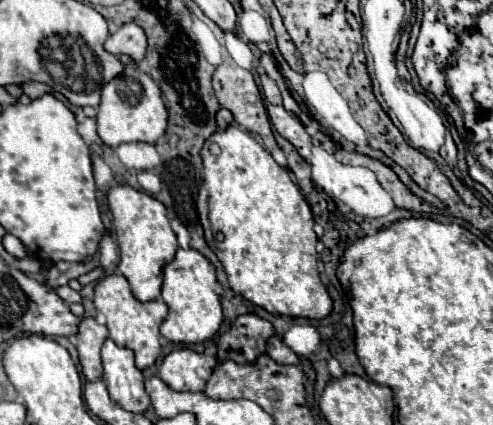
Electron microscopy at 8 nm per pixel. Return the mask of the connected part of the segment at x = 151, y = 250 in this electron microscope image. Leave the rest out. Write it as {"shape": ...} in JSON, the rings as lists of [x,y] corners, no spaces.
{"shape":[[[115,186],[107,194],[113,212],[113,224],[119,244],[119,272],[127,278],[133,294],[141,302],[157,300],[161,296],[163,268],[177,252],[177,238],[167,220],[167,210],[153,196],[131,186]]]}

